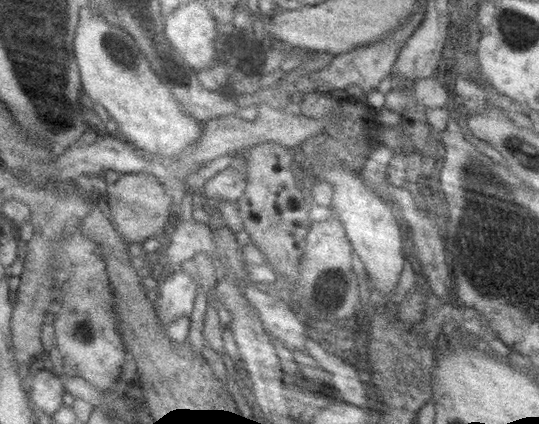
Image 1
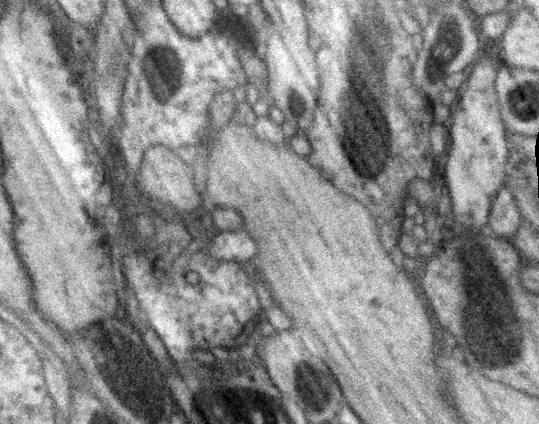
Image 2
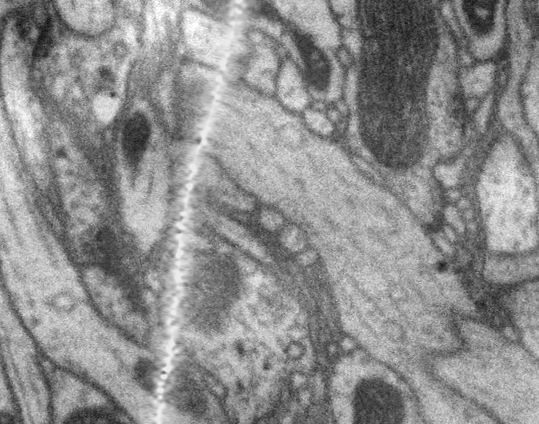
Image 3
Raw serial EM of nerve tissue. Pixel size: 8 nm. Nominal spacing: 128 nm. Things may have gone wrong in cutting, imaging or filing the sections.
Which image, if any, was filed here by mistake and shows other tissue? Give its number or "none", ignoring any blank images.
none

